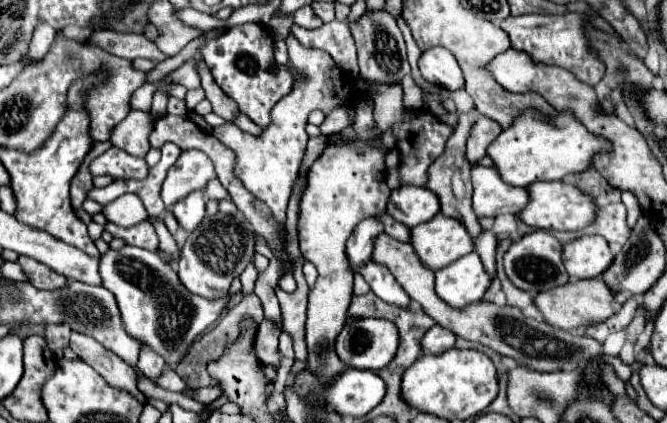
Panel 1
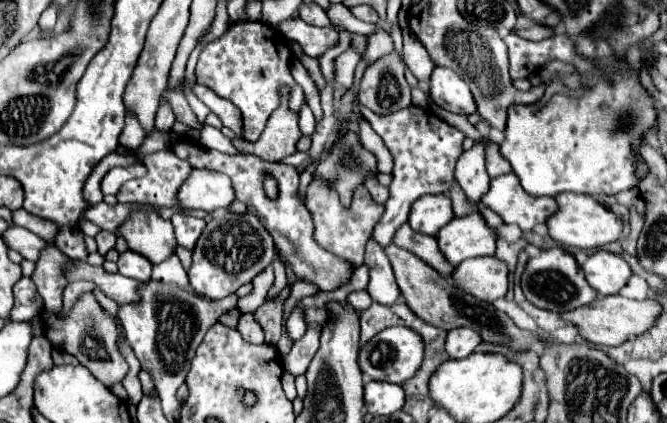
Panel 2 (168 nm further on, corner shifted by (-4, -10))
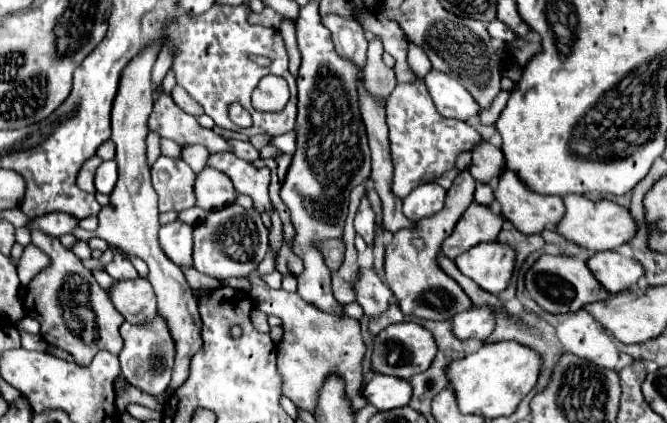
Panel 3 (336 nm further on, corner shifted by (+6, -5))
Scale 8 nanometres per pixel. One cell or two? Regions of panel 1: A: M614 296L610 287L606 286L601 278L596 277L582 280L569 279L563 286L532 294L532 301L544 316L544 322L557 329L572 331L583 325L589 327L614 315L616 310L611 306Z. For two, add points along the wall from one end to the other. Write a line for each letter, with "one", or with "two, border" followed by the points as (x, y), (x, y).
A: one

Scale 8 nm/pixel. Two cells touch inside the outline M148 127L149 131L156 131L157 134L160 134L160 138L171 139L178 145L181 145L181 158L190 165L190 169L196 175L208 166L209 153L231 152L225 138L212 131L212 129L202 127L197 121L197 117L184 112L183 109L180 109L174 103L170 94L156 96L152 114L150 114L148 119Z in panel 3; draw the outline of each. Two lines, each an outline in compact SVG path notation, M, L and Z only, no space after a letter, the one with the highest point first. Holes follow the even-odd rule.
M168 95L156 96L152 114L148 119L149 131L156 131L160 138L171 139L178 145L200 144L209 153L231 152L227 141L212 129L205 129L197 117L180 109Z
M193 144L181 146L181 158L184 162L190 165L190 169L194 171L197 175L200 171L203 171L208 165L208 155L209 151L204 147L204 145Z

